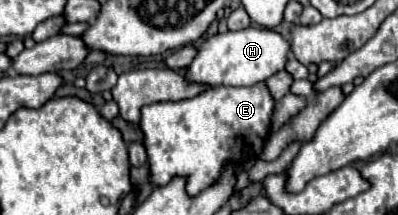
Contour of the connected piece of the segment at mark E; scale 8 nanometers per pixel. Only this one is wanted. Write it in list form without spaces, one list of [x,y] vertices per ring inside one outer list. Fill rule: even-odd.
[[[265,81],[251,87],[209,87],[191,99],[145,105],[139,127],[145,137],[151,185],[163,187],[173,177],[187,177],[187,195],[199,195],[219,179],[225,165],[239,165],[249,157],[259,157],[269,139],[273,109],[275,99]]]

